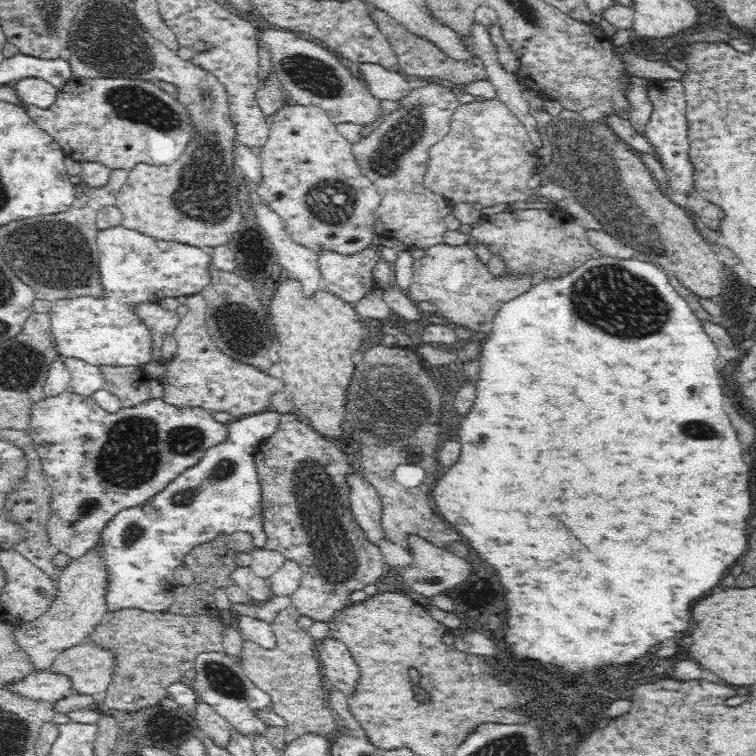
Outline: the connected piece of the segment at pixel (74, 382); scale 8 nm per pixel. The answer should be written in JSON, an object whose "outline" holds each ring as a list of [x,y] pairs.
{"outline":[[[59,356],[59,360],[64,363],[69,372],[68,392],[90,397],[92,392],[103,388],[104,375],[97,365],[74,357]]]}

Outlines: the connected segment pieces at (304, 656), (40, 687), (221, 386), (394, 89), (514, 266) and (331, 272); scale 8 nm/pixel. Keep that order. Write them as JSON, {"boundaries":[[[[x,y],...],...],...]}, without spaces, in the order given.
{"boundaries":[[[[289,608],[281,610],[271,623],[276,637],[273,649],[262,648],[256,643],[245,640],[238,661],[246,676],[259,690],[270,696],[270,710],[288,720],[288,728],[292,730],[292,738],[296,739],[306,732],[317,732],[324,736],[332,736],[339,731],[339,719],[327,705],[327,686],[319,659],[316,659],[317,642],[298,626],[296,614]]],[[[51,667],[44,670],[34,668],[30,674],[9,688],[12,688],[12,692],[20,692],[20,695],[32,700],[53,704],[72,692],[72,681],[67,674],[51,670]]],[[[196,293],[189,298],[189,308],[181,318],[177,328],[174,330],[174,337],[178,342],[178,350],[170,362],[166,362],[166,372],[164,372],[160,382],[162,382],[165,393],[164,402],[172,403],[174,406],[202,406],[213,413],[227,412],[233,419],[245,417],[246,415],[258,414],[270,410],[270,396],[276,392],[283,391],[282,379],[270,377],[268,373],[260,369],[228,358],[223,354],[214,341],[210,338],[205,325],[205,305],[200,293]]],[[[360,63],[359,70],[370,87],[372,95],[380,101],[400,101],[410,94],[414,85],[397,69],[386,69],[375,63]]],[[[508,209],[500,214],[484,216],[479,223],[472,226],[470,238],[474,244],[484,245],[494,256],[500,257],[505,261],[506,270],[513,274],[534,274],[540,272],[542,277],[549,275],[565,274],[564,270],[572,270],[573,267],[580,266],[590,258],[596,258],[602,255],[600,250],[594,248],[586,233],[584,227],[575,219],[568,222],[564,214],[550,212],[550,209]]],[[[376,246],[353,255],[318,254],[323,289],[354,305],[376,288],[373,268],[381,259]]]]}

